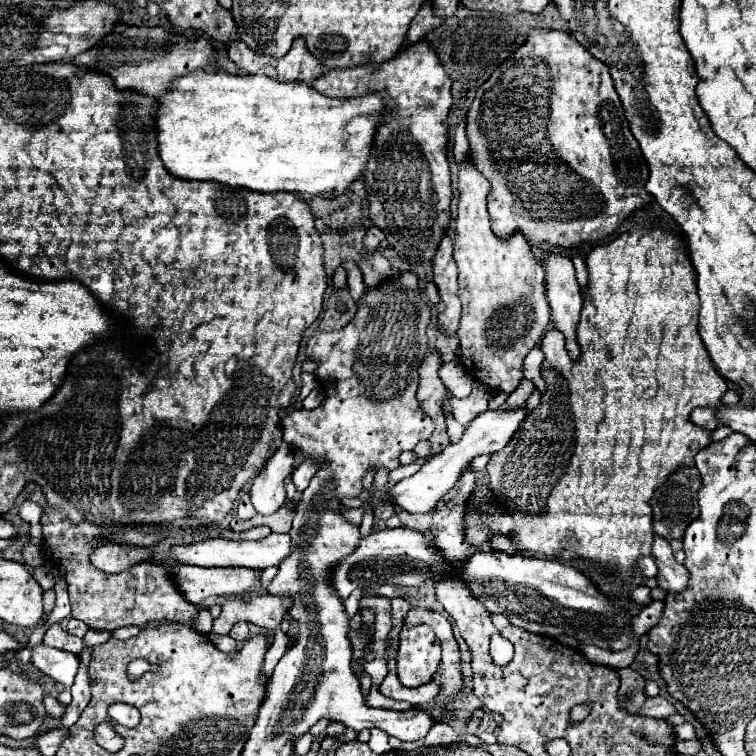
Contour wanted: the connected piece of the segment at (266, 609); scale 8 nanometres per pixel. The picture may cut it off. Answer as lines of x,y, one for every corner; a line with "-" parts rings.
263,593
257,595
253,599
237,599
237,597
227,597
221,603
223,611
221,617
213,621
213,631
211,633
219,633
219,635
227,635
231,625
235,625
237,621
247,621
253,623
261,629
271,629
275,633
277,639
283,637
281,633
281,621
285,617
285,613
291,609
291,595
271,595
271,593

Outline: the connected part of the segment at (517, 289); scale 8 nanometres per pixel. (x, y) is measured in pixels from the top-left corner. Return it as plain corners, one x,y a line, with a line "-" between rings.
471,159
459,165
459,209
455,221
455,263
459,267
459,299
463,305
459,325
459,359
471,373
471,377
489,389
513,393
523,379
523,359
541,341
543,331
549,323
549,305
545,295
545,271
535,261
535,253
523,235
511,235
503,241
493,237
487,213
489,181
477,171

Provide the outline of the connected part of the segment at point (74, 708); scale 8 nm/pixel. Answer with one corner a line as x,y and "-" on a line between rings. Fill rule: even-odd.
92,647
85,648
80,654
80,666
79,673
74,679
74,683
71,687
72,701
69,703
69,707
65,709
63,717
61,719
53,719
49,713
45,715
45,721
43,725
39,727
39,735
45,733
45,731
51,731
51,729
59,729
59,727
71,727
81,711
87,707
89,699
91,699
91,687
89,687
88,667
91,662

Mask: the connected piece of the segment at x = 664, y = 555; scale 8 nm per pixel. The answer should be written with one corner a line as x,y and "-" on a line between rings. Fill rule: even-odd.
655,535
655,541
653,541
653,559
657,563
657,585
663,587
665,591
683,591
687,587
687,581
689,581
689,573
687,569
675,561
673,557
673,551
669,547
669,541
663,541
661,535

